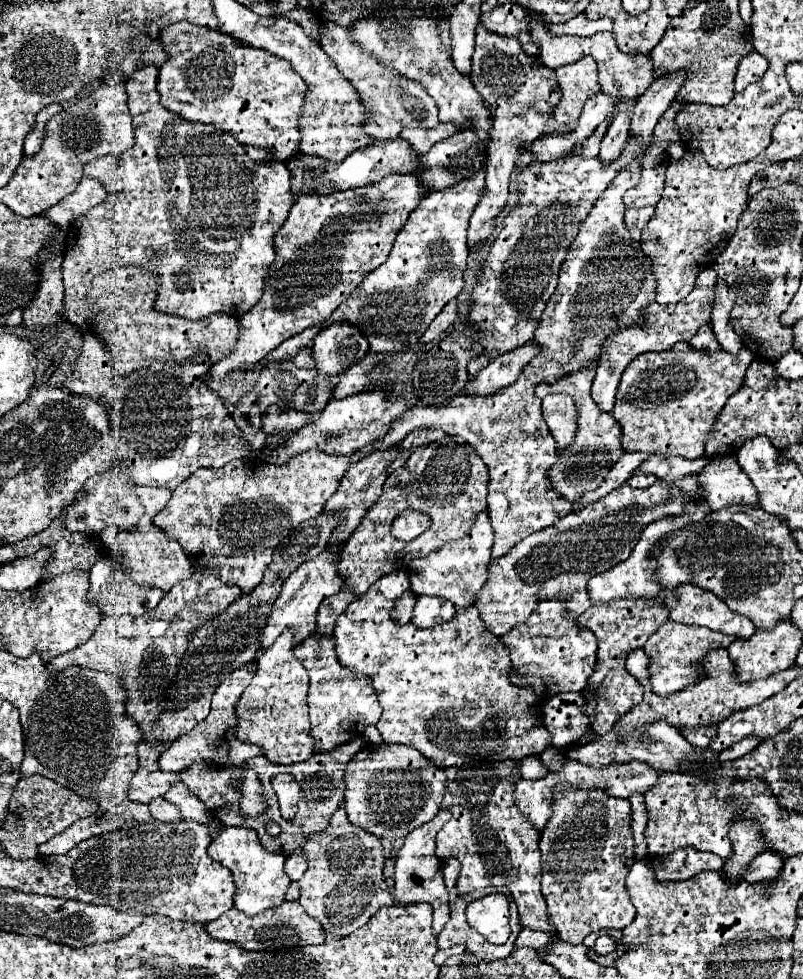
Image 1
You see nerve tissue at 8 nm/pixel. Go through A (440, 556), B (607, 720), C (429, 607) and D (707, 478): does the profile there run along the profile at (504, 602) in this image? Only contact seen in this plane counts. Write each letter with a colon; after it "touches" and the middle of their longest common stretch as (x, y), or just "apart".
A: touches (484, 582)
B: touches (584, 611)
C: apart
D: touches (702, 487)

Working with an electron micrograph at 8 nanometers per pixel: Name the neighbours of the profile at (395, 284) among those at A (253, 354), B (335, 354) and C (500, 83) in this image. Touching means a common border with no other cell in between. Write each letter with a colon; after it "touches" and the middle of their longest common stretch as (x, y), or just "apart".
A: touches (356, 286)
B: touches (350, 324)
C: touches (474, 210)

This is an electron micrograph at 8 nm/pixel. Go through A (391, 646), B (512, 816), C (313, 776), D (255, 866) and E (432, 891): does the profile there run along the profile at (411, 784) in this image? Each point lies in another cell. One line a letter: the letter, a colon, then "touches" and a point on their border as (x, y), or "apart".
A: touches (418, 751)
B: touches (446, 787)
C: touches (344, 772)
D: apart
E: touches (426, 821)

